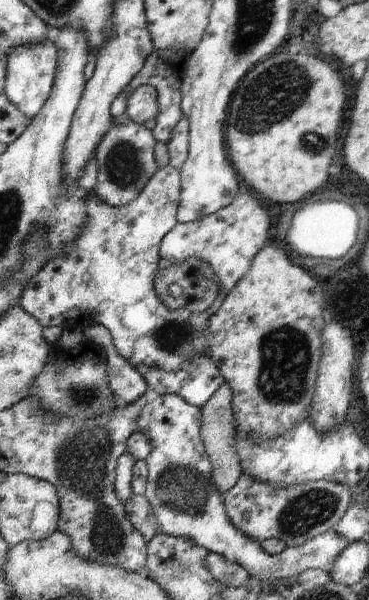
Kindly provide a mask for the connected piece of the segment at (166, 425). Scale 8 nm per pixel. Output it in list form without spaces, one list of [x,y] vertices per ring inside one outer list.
[[[177,394],[160,395],[145,404],[145,407],[141,410],[140,418],[136,423],[137,431],[143,432],[153,444],[151,453],[145,459],[148,465],[148,476],[144,496],[152,507],[153,515],[158,521],[159,531],[167,535],[189,538],[194,544],[203,546],[209,552],[218,553],[225,559],[239,564],[251,578],[256,580],[273,582],[277,579],[287,579],[312,569],[329,571],[333,561],[350,544],[333,530],[319,534],[303,543],[303,545],[287,547],[281,553],[269,555],[266,551],[263,551],[257,541],[247,537],[231,523],[231,520],[227,517],[226,509],[220,496],[221,493],[211,479],[212,467],[200,436],[201,424],[201,408],[187,403]]]

